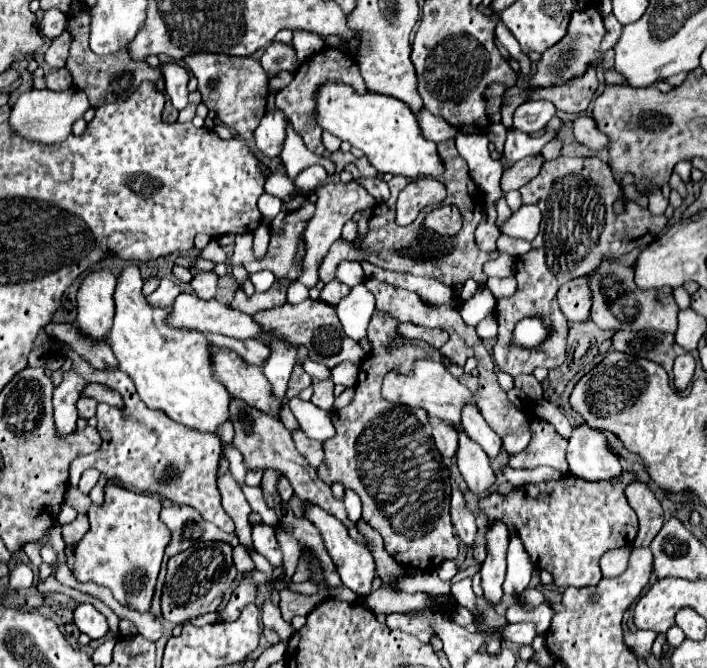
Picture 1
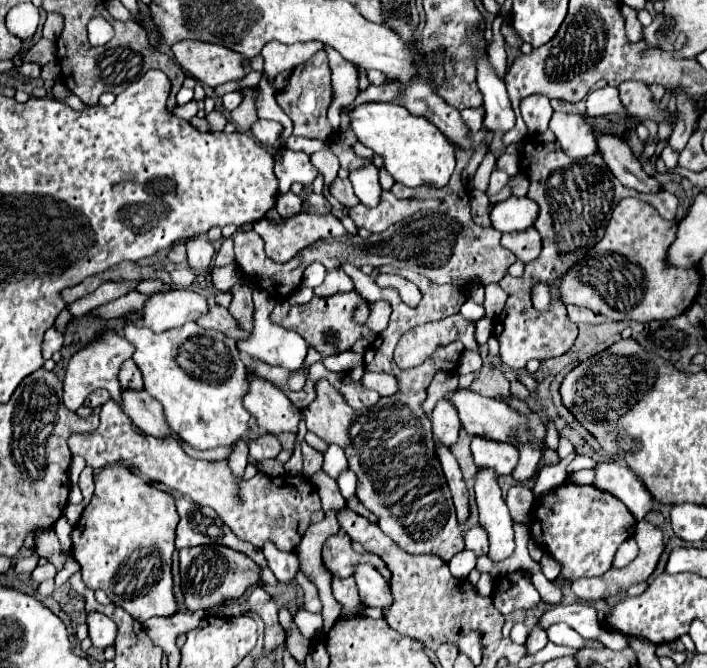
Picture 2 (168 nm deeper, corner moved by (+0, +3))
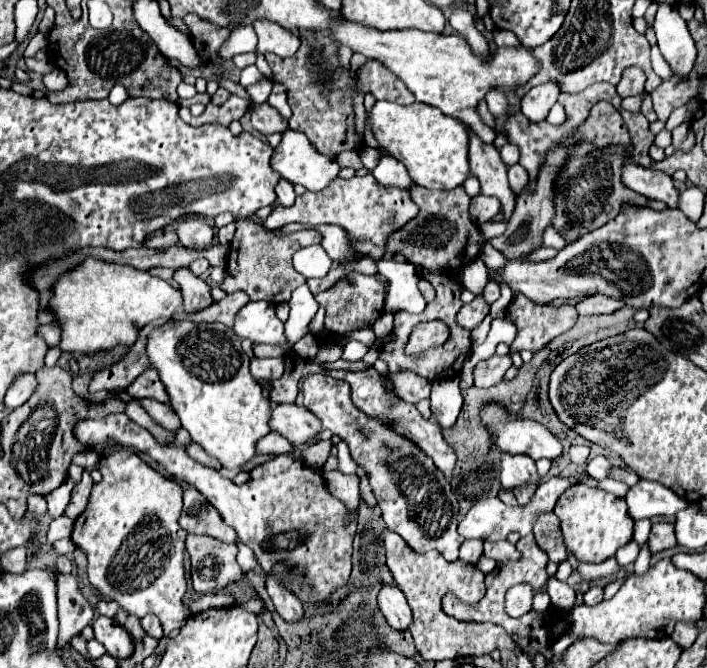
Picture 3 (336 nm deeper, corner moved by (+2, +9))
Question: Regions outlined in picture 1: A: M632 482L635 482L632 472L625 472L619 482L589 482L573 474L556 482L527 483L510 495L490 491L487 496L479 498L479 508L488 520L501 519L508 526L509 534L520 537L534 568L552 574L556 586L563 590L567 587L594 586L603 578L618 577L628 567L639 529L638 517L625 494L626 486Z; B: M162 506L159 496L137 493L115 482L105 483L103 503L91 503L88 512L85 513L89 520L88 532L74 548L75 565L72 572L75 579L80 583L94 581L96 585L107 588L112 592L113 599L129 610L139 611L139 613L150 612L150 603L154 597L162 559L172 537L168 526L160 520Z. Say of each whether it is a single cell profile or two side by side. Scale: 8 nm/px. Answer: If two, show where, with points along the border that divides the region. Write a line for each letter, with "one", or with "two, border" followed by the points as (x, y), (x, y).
A: two, border (632, 544), (611, 548), (600, 558), (599, 567), (603, 577)
B: one

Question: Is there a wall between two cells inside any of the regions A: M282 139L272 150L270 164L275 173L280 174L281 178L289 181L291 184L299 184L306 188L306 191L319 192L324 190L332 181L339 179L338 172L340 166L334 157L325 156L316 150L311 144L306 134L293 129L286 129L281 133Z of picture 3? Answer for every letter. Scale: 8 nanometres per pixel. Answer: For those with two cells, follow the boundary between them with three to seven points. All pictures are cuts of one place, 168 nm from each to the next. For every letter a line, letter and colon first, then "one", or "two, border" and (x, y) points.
A: one

